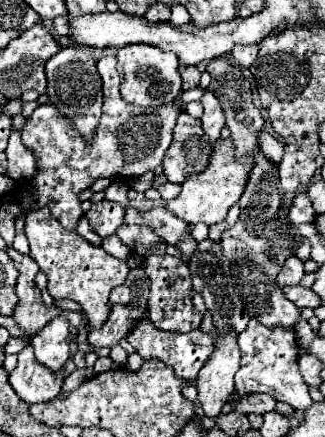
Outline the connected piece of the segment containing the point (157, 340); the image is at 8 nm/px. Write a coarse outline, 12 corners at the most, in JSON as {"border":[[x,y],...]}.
{"border":[[143,317],[127,341],[195,381],[213,351],[201,329],[163,331]]}

